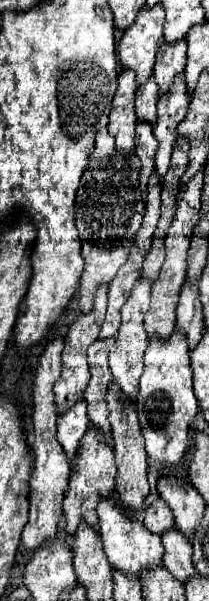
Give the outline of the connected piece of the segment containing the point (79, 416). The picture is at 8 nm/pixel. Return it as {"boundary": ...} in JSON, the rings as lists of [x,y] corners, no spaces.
{"boundary":[[[78,400],[76,406],[72,406],[66,414],[58,418],[58,442],[64,446],[72,468],[76,468],[76,452],[88,428],[90,428],[90,420],[86,416],[84,400]]]}

